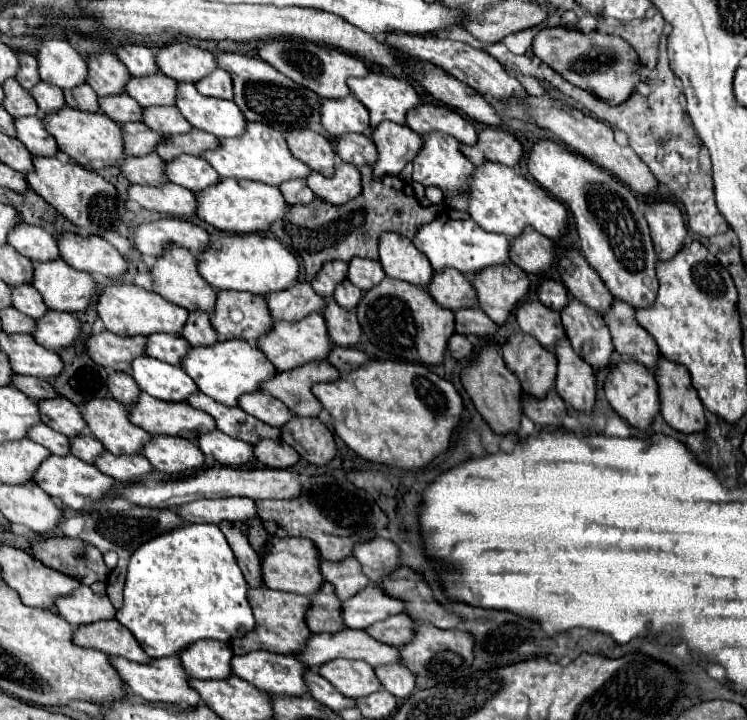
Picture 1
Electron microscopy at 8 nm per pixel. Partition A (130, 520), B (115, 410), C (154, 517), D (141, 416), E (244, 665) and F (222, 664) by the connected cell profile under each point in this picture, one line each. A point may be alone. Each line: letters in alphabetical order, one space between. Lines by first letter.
A C
B
D
E
F

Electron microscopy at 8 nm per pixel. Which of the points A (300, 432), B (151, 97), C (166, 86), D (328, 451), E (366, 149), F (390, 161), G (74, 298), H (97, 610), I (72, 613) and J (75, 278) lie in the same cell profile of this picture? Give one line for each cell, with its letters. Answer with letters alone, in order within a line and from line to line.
A D
B C
E
F
G J
H I

